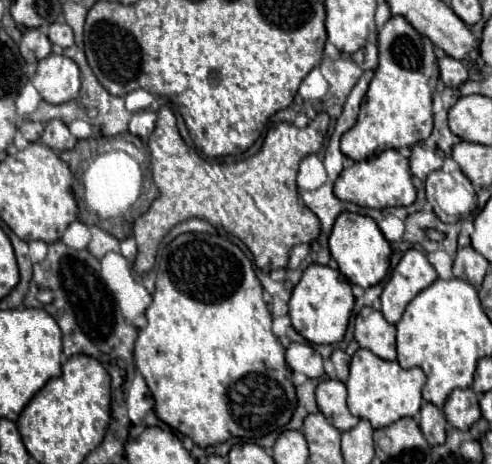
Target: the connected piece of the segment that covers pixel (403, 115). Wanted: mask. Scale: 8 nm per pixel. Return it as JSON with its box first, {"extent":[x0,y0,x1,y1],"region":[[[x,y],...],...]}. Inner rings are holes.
{"extent":[341,17,439,161],"region":[[[391,17],[385,27],[377,33],[377,47],[379,47],[379,67],[375,71],[375,77],[369,85],[369,91],[361,103],[359,119],[355,127],[351,127],[343,139],[341,139],[341,151],[351,157],[353,161],[365,161],[385,149],[401,149],[401,147],[413,147],[415,143],[427,139],[433,131],[433,113],[431,113],[431,101],[433,91],[437,87],[439,79],[439,65],[435,57],[433,43],[417,33],[403,17]]]}

